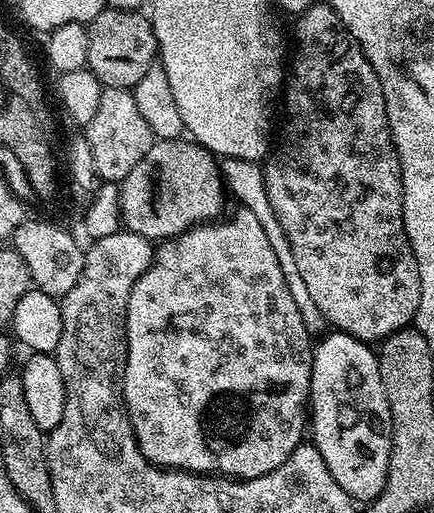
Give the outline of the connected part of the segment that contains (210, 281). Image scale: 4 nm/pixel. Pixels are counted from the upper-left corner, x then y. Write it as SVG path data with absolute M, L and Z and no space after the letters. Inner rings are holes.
M244 205L236 209L238 211L230 219L199 223L173 239L164 240L153 252L153 264L142 273L139 281L135 281L125 314L127 357L125 372L121 374L121 397L131 421L131 429L137 438L137 448L149 463L174 471L192 471L199 475L216 473L227 479L254 479L279 469L279 465L283 465L283 461L287 461L287 457L291 457L291 453L295 453L295 449L306 438L313 347L311 333L299 313L299 305L295 305L291 298L291 289L287 289L283 269L275 252L271 250L267 233L263 233L263 225L259 225L259 220L255 218L255 213L251 213L251 209Z

